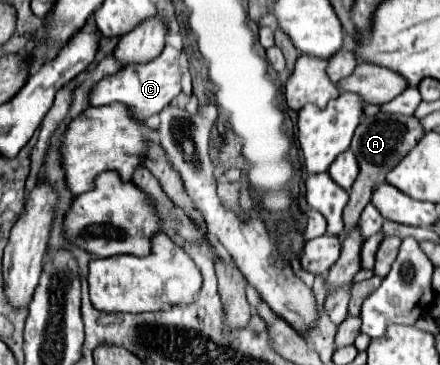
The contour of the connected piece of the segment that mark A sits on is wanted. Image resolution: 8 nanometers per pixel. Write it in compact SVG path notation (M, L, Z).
M376 114L372 118L364 118L352 138L350 150L354 152L354 156L358 158L358 166L360 166L360 174L354 182L354 186L350 188L350 200L344 208L344 232L340 234L340 240L344 240L356 226L360 220L360 214L364 210L364 206L370 202L370 194L372 188L386 182L386 174L416 146L416 142L422 138L424 130L418 122L418 118L414 116L402 116L402 114Z

